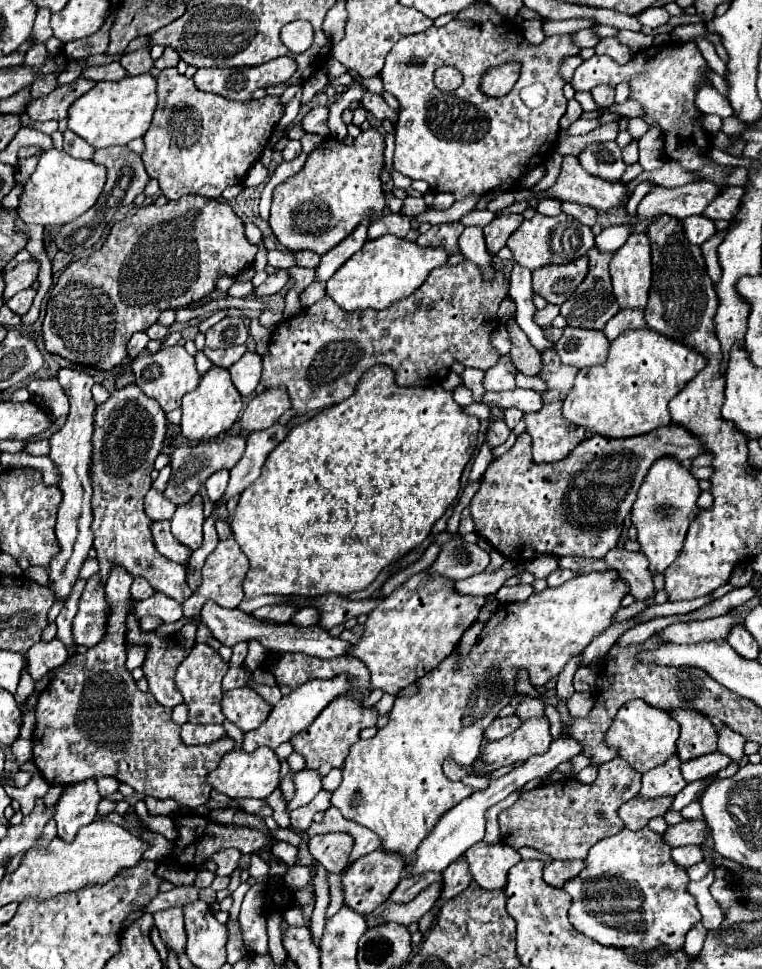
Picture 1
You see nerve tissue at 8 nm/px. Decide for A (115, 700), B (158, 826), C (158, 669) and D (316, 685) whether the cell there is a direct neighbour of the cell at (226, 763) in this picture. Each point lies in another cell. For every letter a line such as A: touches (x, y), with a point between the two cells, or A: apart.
A: touches (215, 767)
B: apart
C: apart
D: touches (256, 748)

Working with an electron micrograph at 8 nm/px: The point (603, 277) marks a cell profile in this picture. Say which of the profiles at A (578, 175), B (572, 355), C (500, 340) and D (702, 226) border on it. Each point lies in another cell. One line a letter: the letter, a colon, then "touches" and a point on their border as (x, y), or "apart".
A: apart
B: touches (585, 328)
C: apart
D: apart

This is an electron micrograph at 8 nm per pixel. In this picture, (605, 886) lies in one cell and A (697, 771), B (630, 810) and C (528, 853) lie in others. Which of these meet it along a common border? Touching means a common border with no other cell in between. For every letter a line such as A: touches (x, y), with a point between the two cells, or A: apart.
A: apart
B: touches (634, 830)
C: apart

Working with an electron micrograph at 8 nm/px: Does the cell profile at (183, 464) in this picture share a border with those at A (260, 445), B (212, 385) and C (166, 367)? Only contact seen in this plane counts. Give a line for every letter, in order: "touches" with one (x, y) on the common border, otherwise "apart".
A: touches (241, 456)
B: touches (209, 440)
C: apart

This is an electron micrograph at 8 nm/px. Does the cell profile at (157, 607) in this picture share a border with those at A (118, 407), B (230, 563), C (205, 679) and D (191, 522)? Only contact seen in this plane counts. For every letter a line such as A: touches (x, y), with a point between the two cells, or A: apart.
A: touches (169, 596)
B: touches (181, 609)
C: apart
D: apart

